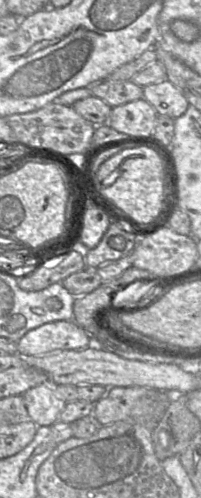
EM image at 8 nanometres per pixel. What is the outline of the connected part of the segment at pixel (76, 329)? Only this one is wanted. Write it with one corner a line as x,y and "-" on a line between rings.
53,321
28,331
17,342
17,353
34,356
55,350
84,349
91,345
91,336
75,321

